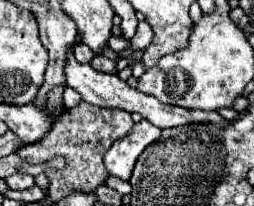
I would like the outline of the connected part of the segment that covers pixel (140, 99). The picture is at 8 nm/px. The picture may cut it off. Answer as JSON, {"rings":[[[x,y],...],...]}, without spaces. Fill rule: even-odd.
{"rings":[[[69,49],[67,57],[65,57],[65,83],[69,87],[73,87],[83,101],[97,105],[97,107],[117,107],[129,113],[139,113],[143,115],[143,119],[151,121],[153,125],[157,125],[159,129],[167,129],[167,127],[179,127],[179,125],[189,125],[189,123],[215,123],[215,125],[227,125],[227,121],[215,111],[215,113],[207,113],[207,111],[199,111],[199,109],[181,109],[175,105],[163,105],[159,99],[139,93],[137,89],[129,87],[125,81],[121,81],[117,75],[109,75],[109,73],[99,73],[95,71],[91,65],[81,65],[77,63],[73,49]]]}

